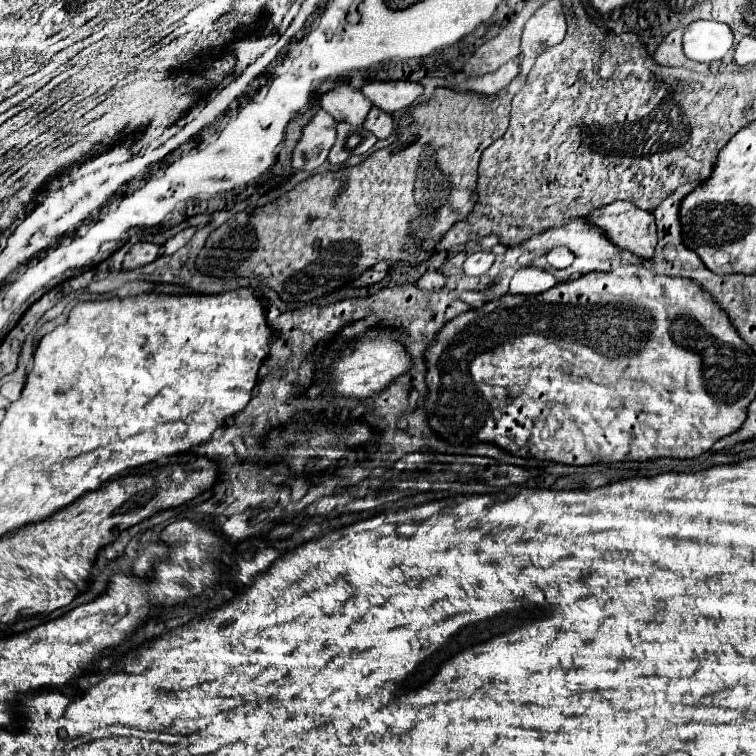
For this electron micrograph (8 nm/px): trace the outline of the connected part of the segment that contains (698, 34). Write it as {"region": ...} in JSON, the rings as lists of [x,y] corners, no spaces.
{"region":[[[694,21],[684,33],[684,55],[698,63],[712,63],[732,49],[734,33],[718,21]]]}

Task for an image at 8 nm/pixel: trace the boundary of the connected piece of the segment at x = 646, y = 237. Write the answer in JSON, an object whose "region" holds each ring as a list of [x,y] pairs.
{"region":[[[614,201],[592,211],[588,221],[604,229],[618,247],[628,249],[638,257],[652,257],[654,249],[644,249],[656,245],[656,223],[652,211],[642,211],[628,201]]]}

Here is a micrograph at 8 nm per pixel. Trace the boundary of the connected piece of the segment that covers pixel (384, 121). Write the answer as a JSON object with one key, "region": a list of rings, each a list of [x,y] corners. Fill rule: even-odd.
{"region":[[[372,107],[364,121],[364,129],[368,129],[378,139],[386,139],[392,133],[392,117],[388,113],[384,113],[382,109]]]}

